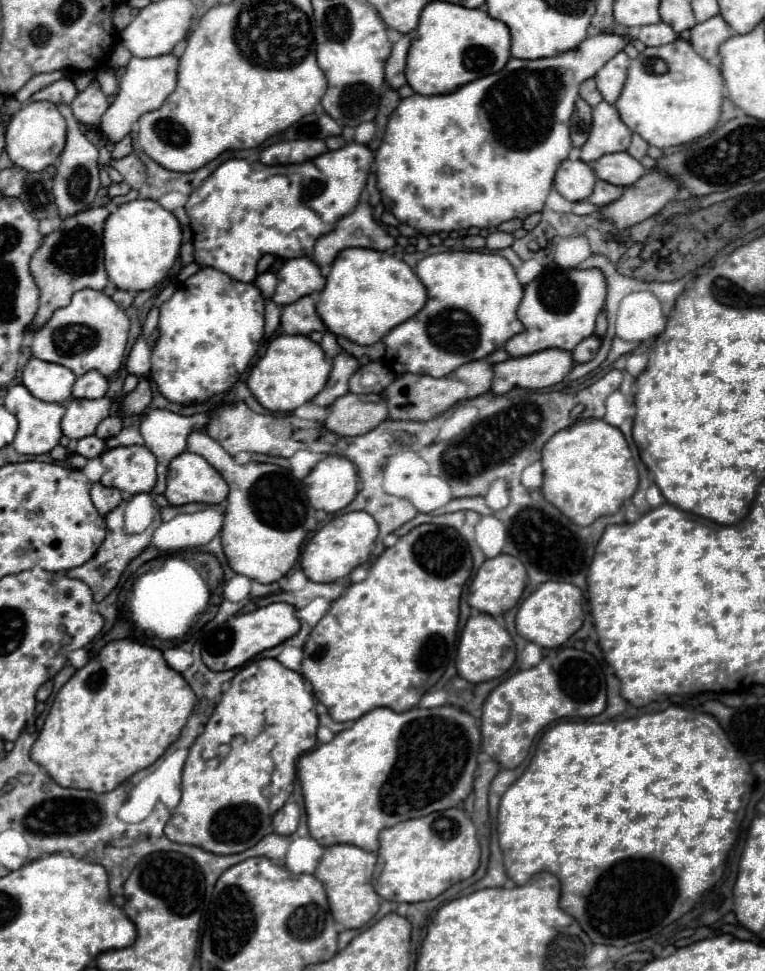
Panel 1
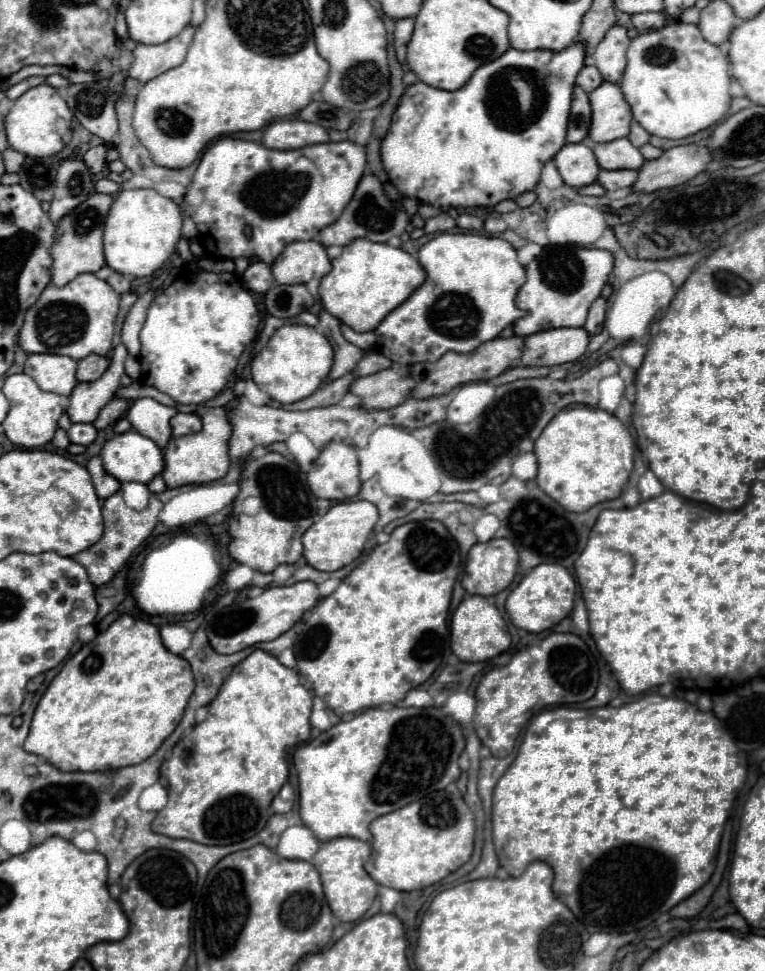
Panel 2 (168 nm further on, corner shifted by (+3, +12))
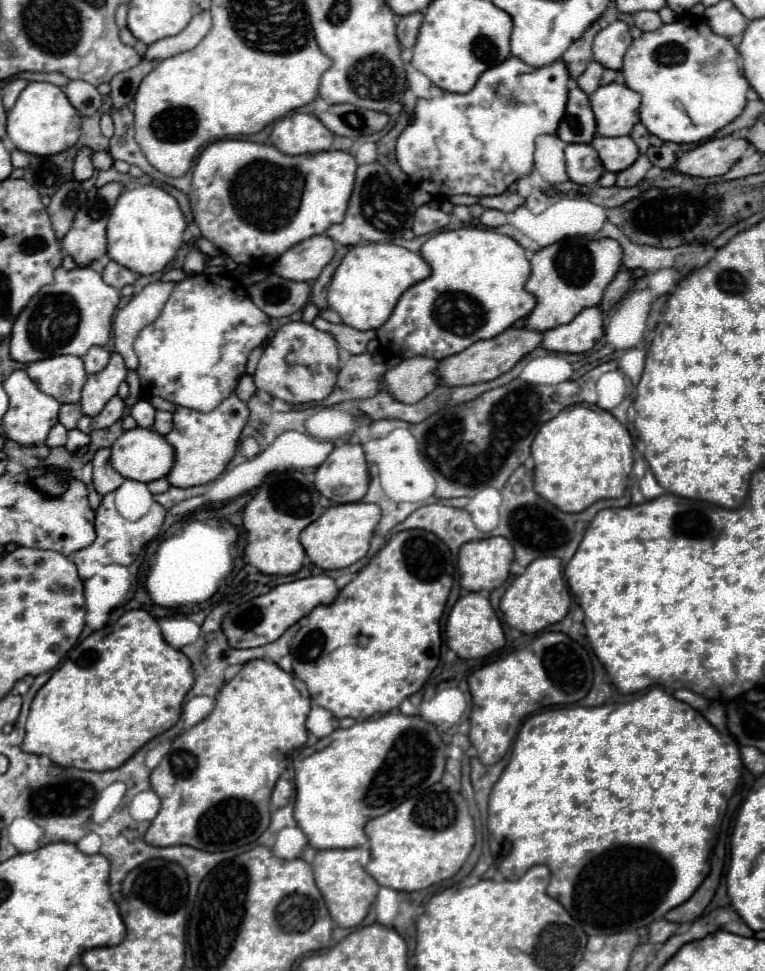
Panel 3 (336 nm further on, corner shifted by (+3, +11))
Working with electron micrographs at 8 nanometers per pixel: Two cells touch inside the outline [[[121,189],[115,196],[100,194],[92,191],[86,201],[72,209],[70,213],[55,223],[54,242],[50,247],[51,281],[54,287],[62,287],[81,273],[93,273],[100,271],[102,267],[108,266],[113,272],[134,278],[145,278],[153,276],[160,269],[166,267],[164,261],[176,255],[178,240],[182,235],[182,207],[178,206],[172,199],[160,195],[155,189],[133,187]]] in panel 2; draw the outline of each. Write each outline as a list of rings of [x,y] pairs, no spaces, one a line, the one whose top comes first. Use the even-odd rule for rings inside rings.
[[[133,187],[121,189],[115,196],[105,219],[103,252],[106,266],[113,272],[134,278],[153,276],[166,267],[164,261],[176,255],[182,235],[182,207],[155,189]]]
[[[92,191],[86,201],[55,223],[54,242],[49,252],[52,259],[52,264],[50,264],[51,285],[62,287],[81,273],[96,274],[106,266],[103,252],[103,230],[112,202],[113,196]]]

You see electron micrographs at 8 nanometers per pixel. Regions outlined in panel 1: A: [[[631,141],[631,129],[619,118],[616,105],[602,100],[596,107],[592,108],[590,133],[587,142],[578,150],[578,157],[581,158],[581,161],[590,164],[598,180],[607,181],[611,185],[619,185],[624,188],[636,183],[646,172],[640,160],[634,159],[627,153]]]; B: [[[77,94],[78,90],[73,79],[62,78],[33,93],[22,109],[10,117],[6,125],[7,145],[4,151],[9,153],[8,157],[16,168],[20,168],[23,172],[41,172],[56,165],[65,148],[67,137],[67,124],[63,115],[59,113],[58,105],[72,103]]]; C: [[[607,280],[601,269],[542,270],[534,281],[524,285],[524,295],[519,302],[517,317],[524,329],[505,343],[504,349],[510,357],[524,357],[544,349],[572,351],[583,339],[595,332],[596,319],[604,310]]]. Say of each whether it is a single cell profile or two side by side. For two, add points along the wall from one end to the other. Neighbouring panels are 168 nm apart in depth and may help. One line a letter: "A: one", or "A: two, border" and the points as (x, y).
A: two, border (626, 152), (610, 152), (589, 163)
B: two, border (28, 102), (49, 100), (57, 105)
C: one

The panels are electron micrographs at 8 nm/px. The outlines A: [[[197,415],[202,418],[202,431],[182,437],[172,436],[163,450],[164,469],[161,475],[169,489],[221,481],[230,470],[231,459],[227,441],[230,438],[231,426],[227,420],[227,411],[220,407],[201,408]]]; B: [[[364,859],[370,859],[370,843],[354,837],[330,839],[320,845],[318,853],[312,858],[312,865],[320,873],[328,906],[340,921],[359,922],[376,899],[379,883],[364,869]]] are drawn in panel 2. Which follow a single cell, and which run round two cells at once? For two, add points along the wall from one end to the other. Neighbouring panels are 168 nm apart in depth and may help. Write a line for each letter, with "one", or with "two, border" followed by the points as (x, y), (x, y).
A: one
B: one

